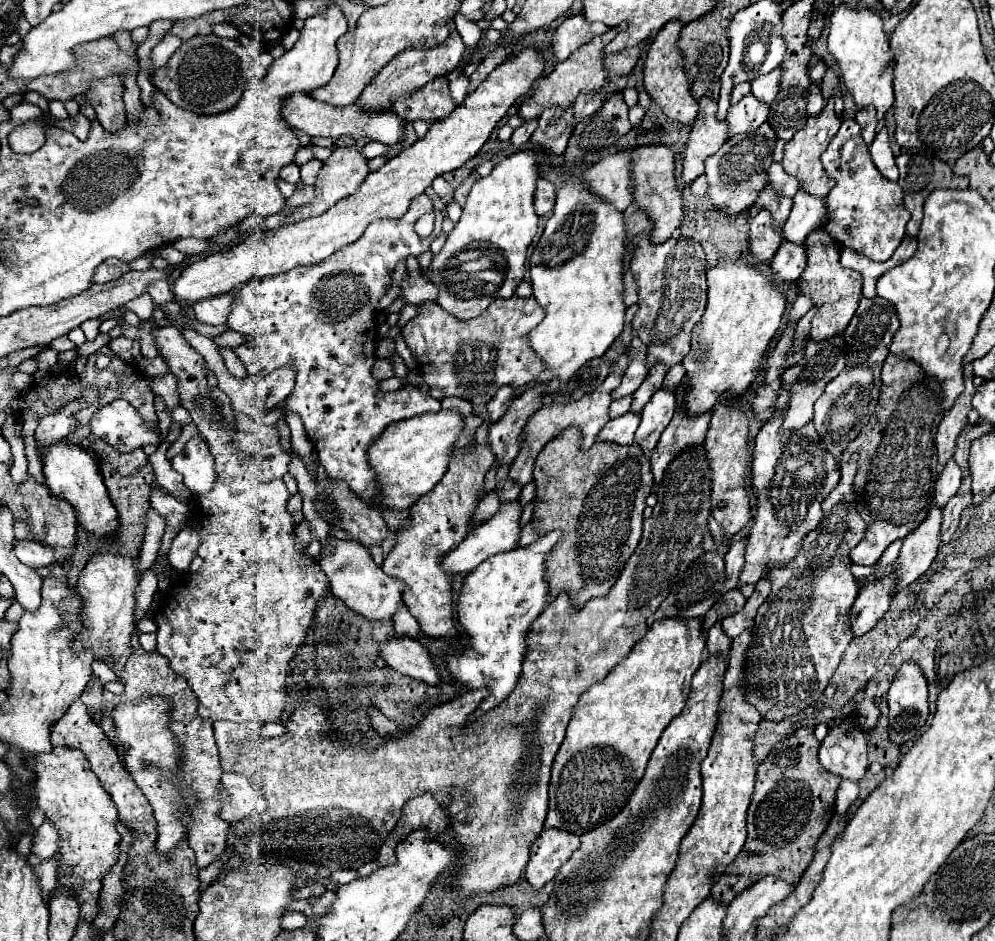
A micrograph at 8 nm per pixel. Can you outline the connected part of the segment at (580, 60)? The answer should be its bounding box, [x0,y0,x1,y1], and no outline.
[518,22,627,122]

